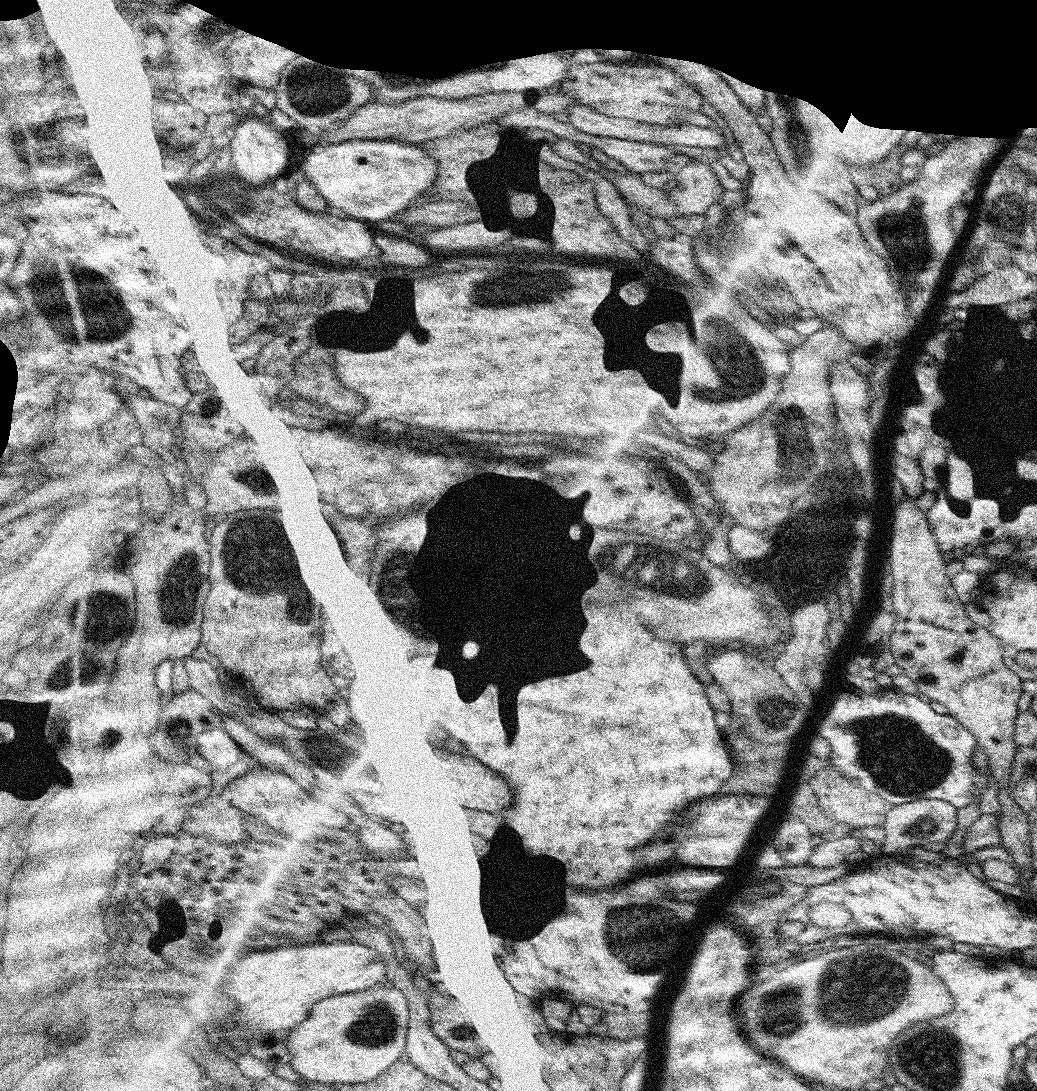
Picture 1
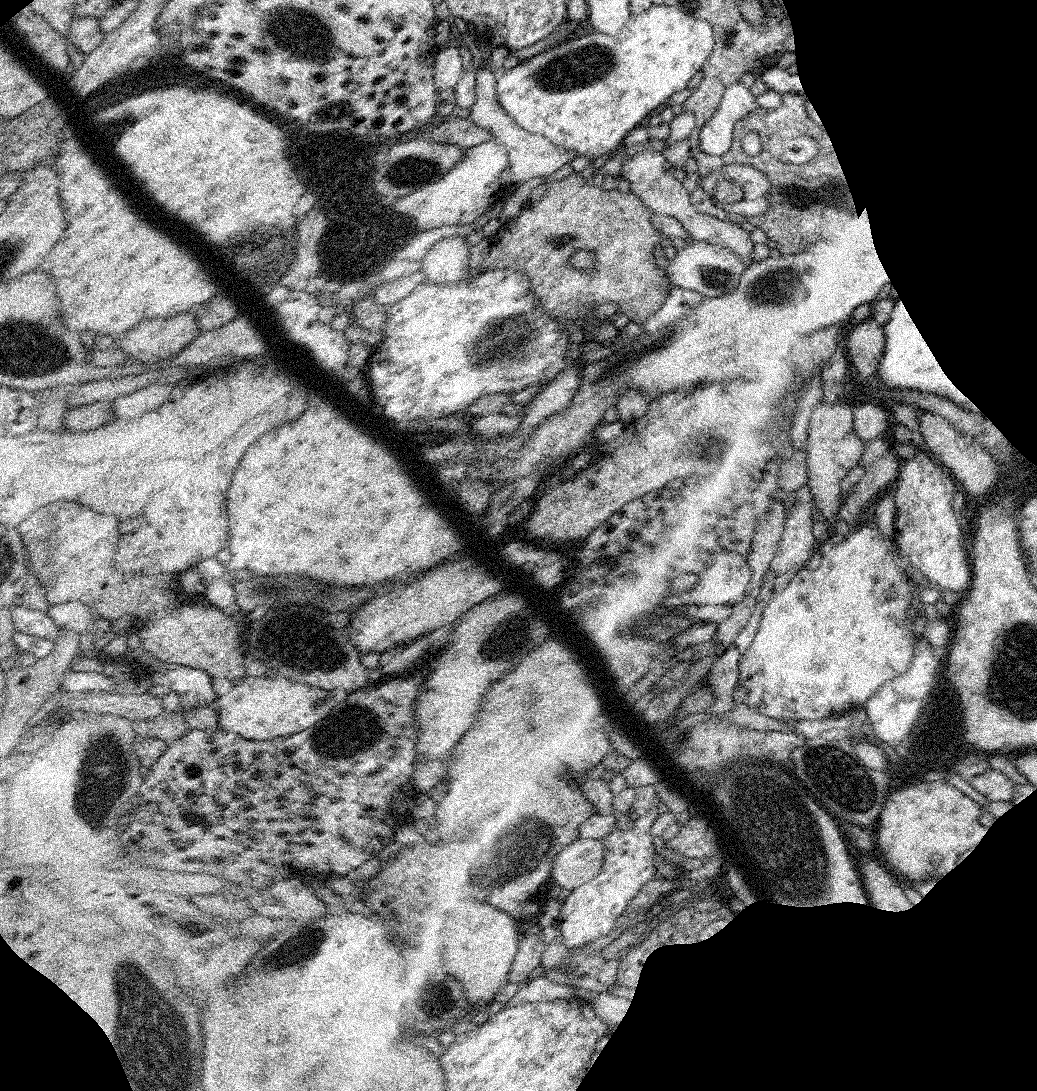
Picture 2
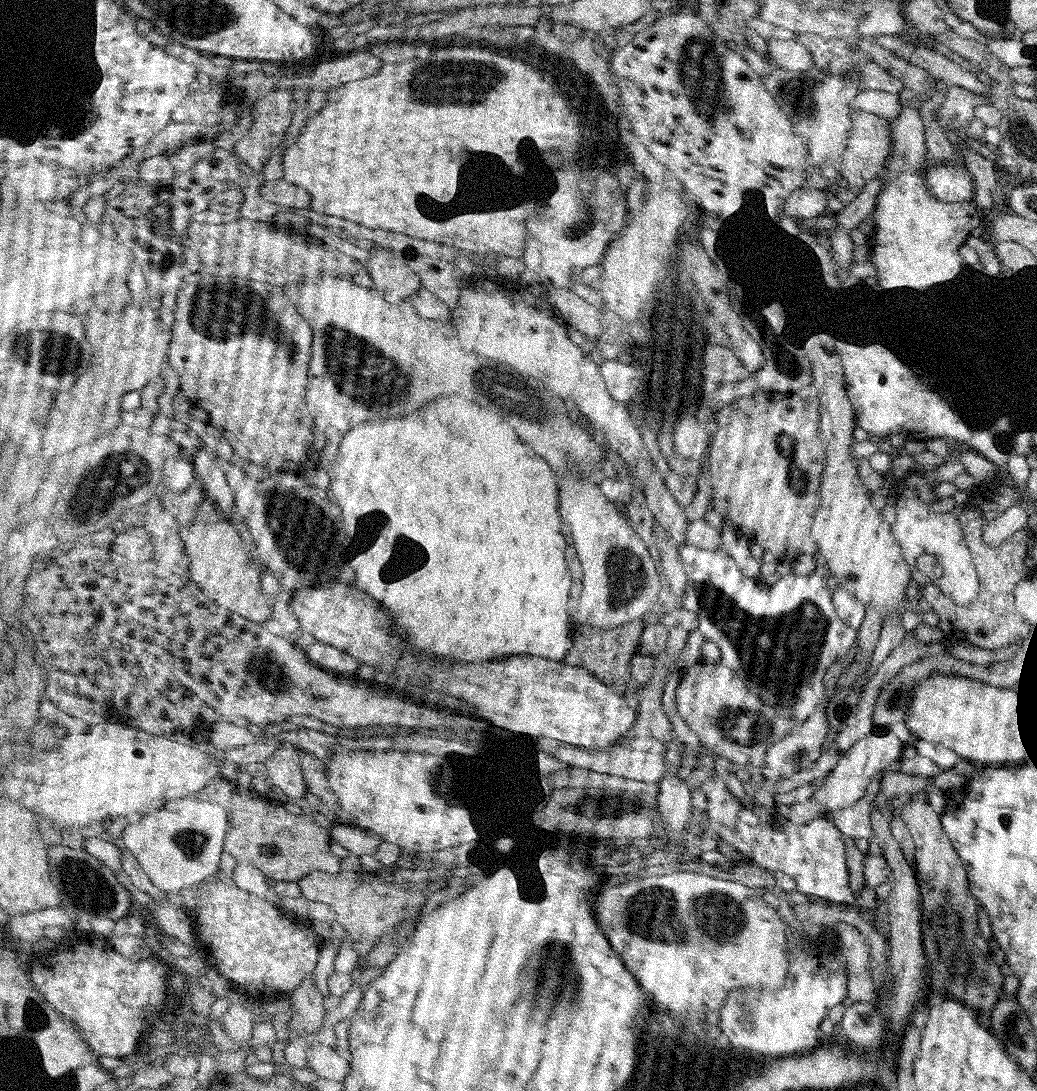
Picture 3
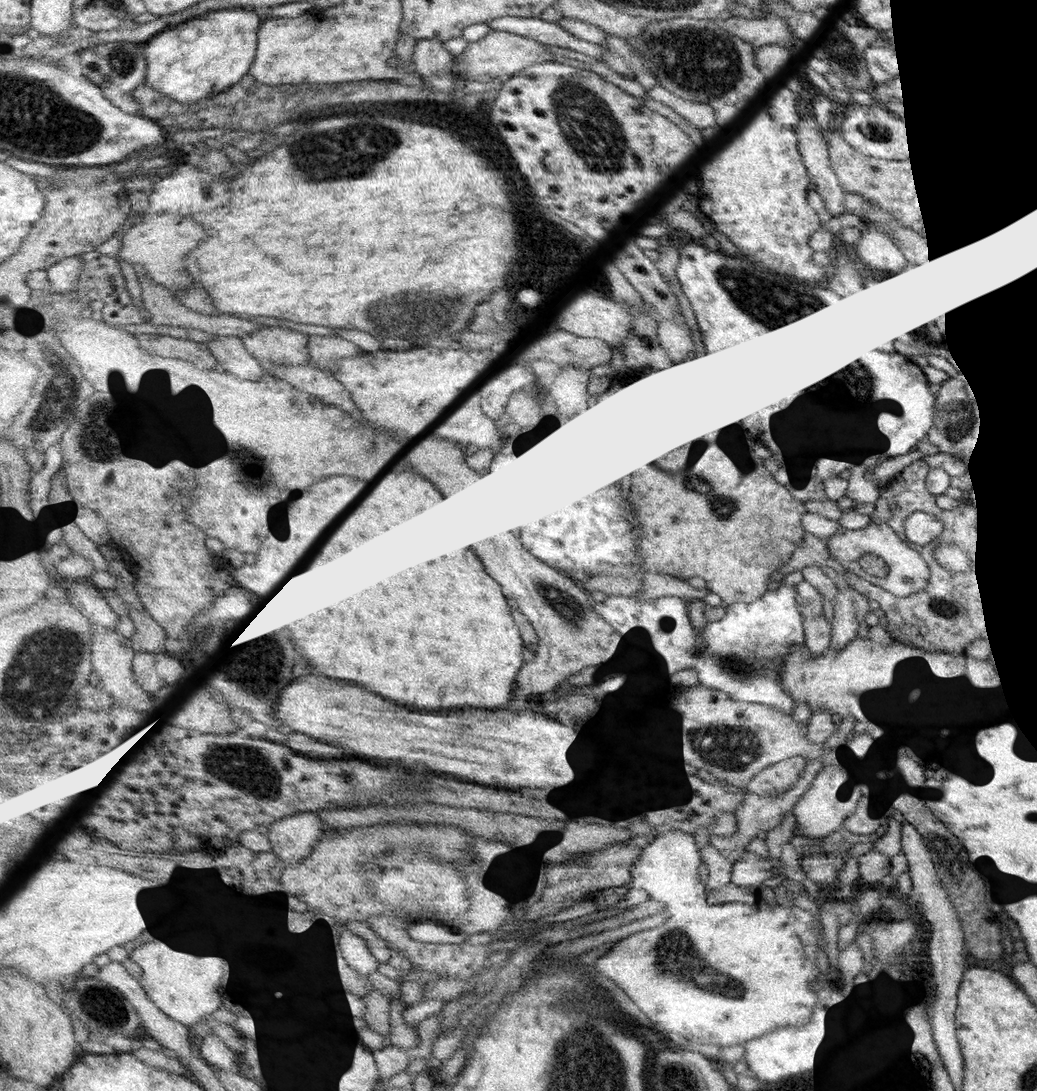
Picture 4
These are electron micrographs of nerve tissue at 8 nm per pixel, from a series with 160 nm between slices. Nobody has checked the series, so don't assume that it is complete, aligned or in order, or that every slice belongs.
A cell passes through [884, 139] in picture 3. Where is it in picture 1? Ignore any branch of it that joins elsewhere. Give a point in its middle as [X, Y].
[1001, 209]

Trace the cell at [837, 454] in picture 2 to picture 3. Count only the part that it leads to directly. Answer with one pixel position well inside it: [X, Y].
[845, 785]

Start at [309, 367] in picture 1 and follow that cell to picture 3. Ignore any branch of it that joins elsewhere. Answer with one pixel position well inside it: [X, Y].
[278, 192]

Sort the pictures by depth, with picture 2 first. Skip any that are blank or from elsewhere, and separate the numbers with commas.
2, 4, 3, 1

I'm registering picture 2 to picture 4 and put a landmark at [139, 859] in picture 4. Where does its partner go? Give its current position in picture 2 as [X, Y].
[356, 880]

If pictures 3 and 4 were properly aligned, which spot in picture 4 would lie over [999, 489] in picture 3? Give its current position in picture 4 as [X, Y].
[921, 482]

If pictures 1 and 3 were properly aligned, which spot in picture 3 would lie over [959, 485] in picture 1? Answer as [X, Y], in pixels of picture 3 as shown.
[874, 367]

